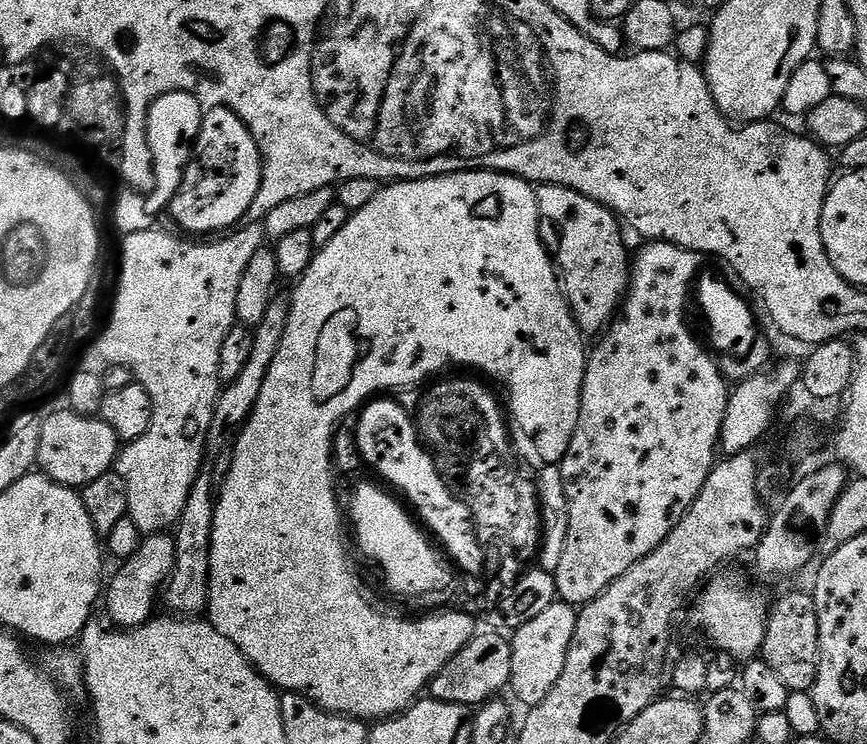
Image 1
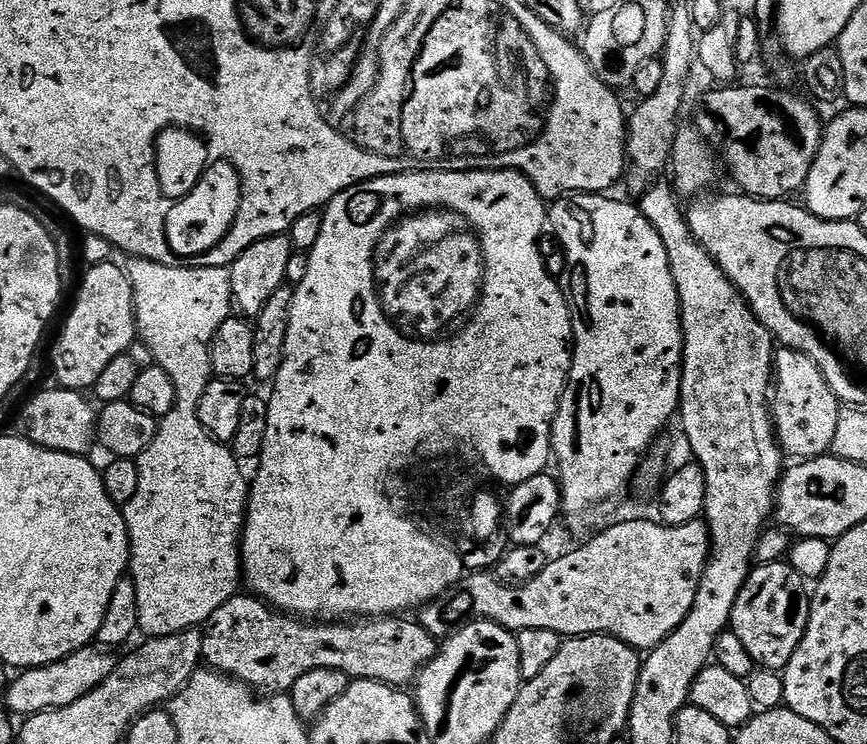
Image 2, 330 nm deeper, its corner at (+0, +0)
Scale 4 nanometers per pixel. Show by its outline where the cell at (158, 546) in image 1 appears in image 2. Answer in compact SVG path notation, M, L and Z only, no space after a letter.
M89 646L70 654L65 660L47 664L41 668L30 668L19 673L20 676L11 681L6 689L8 695L9 713L20 718L37 716L40 712L49 712L55 708L65 708L78 698L90 694L116 669L117 661L107 656L109 653L95 652L95 647Z

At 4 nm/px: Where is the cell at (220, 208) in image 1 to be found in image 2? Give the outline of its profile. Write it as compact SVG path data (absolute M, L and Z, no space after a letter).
M215 159L205 168L195 188L186 197L173 203L169 212L165 213L164 235L167 246L180 260L191 260L200 256L206 250L212 249L218 242L224 240L225 234L229 232L234 218L240 209L241 202L241 180L237 170L228 160Z

